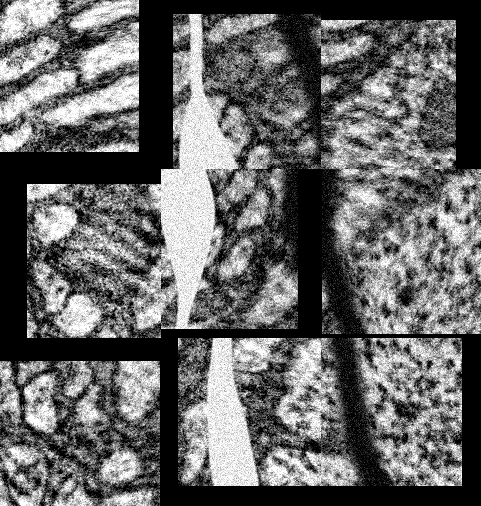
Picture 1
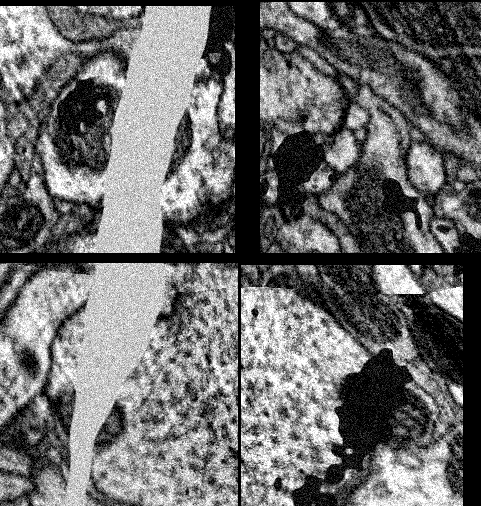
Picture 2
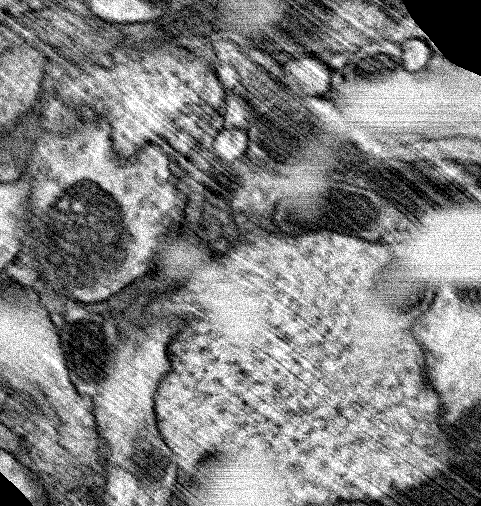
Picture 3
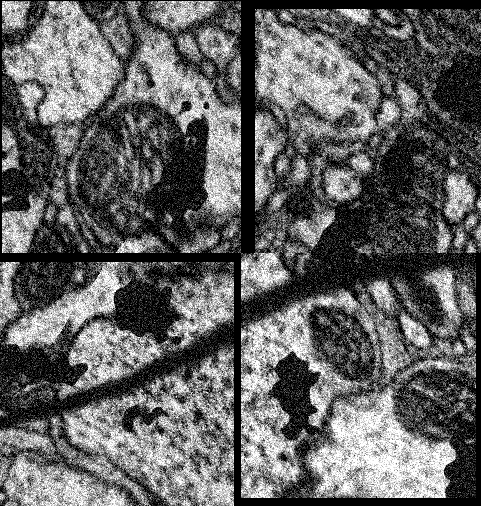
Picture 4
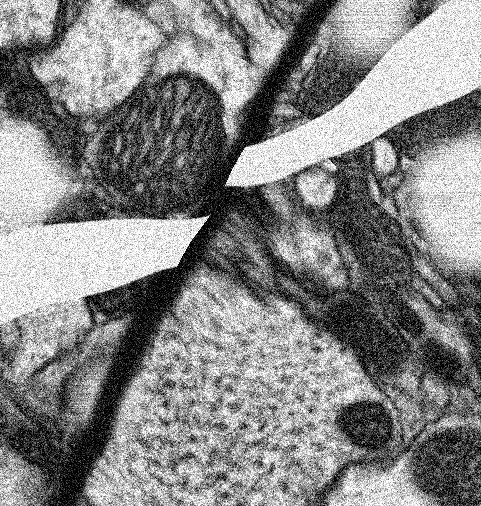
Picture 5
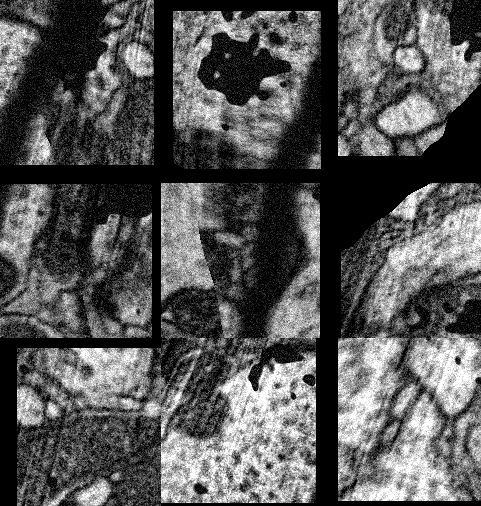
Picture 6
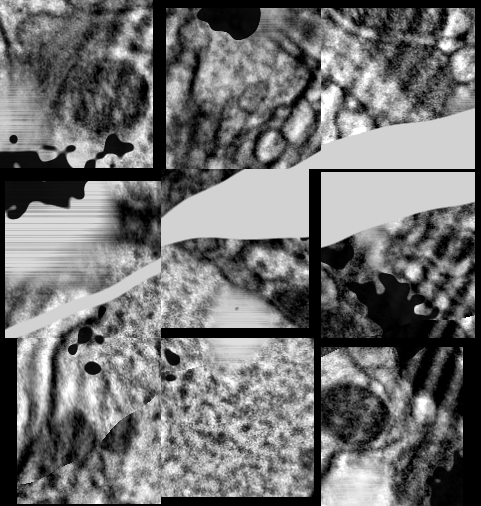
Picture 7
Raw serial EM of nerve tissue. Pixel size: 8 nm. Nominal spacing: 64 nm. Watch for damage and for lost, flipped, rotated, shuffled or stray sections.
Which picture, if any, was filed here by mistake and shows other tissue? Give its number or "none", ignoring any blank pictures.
1

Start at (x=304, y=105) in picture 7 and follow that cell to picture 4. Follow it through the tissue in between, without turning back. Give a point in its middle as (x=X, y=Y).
(x=362, y=164)

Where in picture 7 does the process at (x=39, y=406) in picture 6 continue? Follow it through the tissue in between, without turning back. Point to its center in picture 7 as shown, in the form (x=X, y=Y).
(x=269, y=147)

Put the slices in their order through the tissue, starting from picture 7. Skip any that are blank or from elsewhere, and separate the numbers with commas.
7, 2, 3, 4, 5, 6

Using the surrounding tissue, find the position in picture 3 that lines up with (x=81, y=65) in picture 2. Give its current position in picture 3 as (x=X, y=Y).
(x=38, y=193)

